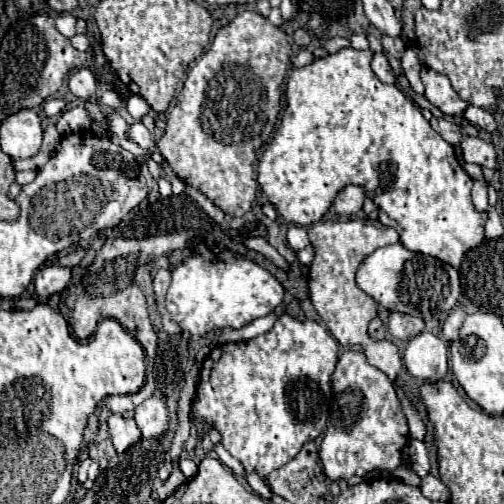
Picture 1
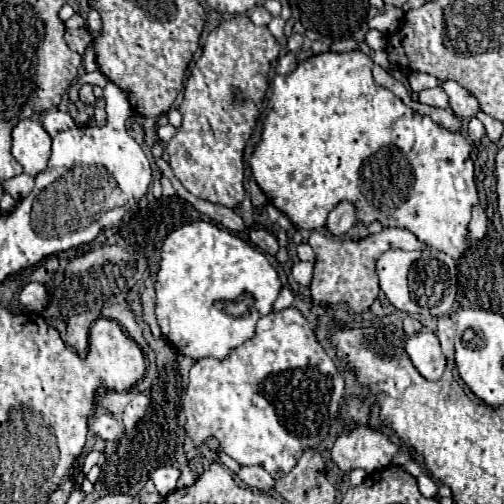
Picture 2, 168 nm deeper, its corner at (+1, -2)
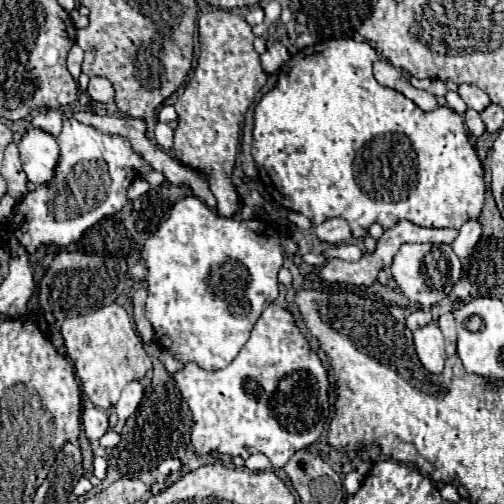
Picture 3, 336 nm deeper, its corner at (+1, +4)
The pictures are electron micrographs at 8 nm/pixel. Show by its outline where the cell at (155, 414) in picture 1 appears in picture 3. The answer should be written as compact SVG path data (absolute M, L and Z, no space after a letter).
M131 382L129 386L125 386L119 402L115 404L119 420L127 420L135 412L135 408L139 406L141 398L143 398L143 386L139 382Z

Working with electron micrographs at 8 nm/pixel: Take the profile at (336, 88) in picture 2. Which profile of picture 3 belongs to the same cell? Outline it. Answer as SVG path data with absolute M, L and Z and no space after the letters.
M353 38L319 42L315 46L299 50L295 56L289 58L289 62L277 74L275 88L271 92L267 92L255 108L253 158L255 158L257 170L259 170L261 182L265 184L265 188L269 190L269 194L273 196L275 202L279 202L287 210L295 210L295 212L301 212L303 216L311 218L313 226L317 226L317 224L321 224L321 222L325 222L327 218L333 218L333 216L345 218L349 222L355 238L363 238L373 222L379 222L385 230L389 226L395 226L399 220L409 220L409 222L413 222L417 226L425 226L425 228L453 228L453 230L459 230L465 220L479 218L481 208L483 208L483 200L485 200L483 166L481 166L481 160L479 160L473 144L467 138L463 118L447 106L441 106L433 112L423 112L409 98L405 98L401 92L377 84L377 80L373 78L373 72L371 72L373 60L377 60L375 50L367 42L355 42Z

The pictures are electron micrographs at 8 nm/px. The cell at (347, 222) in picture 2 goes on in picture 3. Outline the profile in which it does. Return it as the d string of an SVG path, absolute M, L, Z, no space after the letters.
M327 218L323 224L315 226L315 234L319 240L327 244L341 244L341 242L349 242L351 228L345 218Z

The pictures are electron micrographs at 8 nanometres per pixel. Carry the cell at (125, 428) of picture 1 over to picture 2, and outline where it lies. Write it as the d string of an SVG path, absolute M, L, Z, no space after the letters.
M99 414L93 418L91 428L95 432L95 436L103 438L103 440L119 440L123 430L121 430L121 422L113 418L113 414Z

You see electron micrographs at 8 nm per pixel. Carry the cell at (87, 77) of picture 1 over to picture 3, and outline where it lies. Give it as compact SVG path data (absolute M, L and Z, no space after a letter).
M93 76L93 78L89 80L87 92L89 92L89 98L91 98L91 100L95 100L95 102L105 102L105 104L113 102L113 96L115 96L111 82L109 82L107 78L101 78L101 76Z

